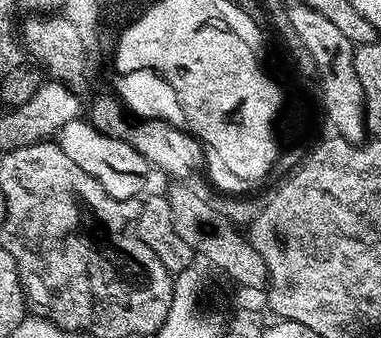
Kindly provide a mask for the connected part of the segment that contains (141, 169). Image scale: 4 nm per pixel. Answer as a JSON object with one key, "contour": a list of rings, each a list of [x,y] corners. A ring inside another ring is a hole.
{"contour":[[[85,118],[67,122],[67,126],[63,126],[57,133],[55,140],[60,144],[63,154],[67,154],[67,158],[71,158],[71,162],[75,162],[79,170],[87,170],[87,174],[91,174],[91,178],[95,178],[99,186],[103,186],[103,190],[111,194],[111,198],[132,200],[146,191],[145,175],[151,172],[151,165],[126,140],[108,136]]]}

